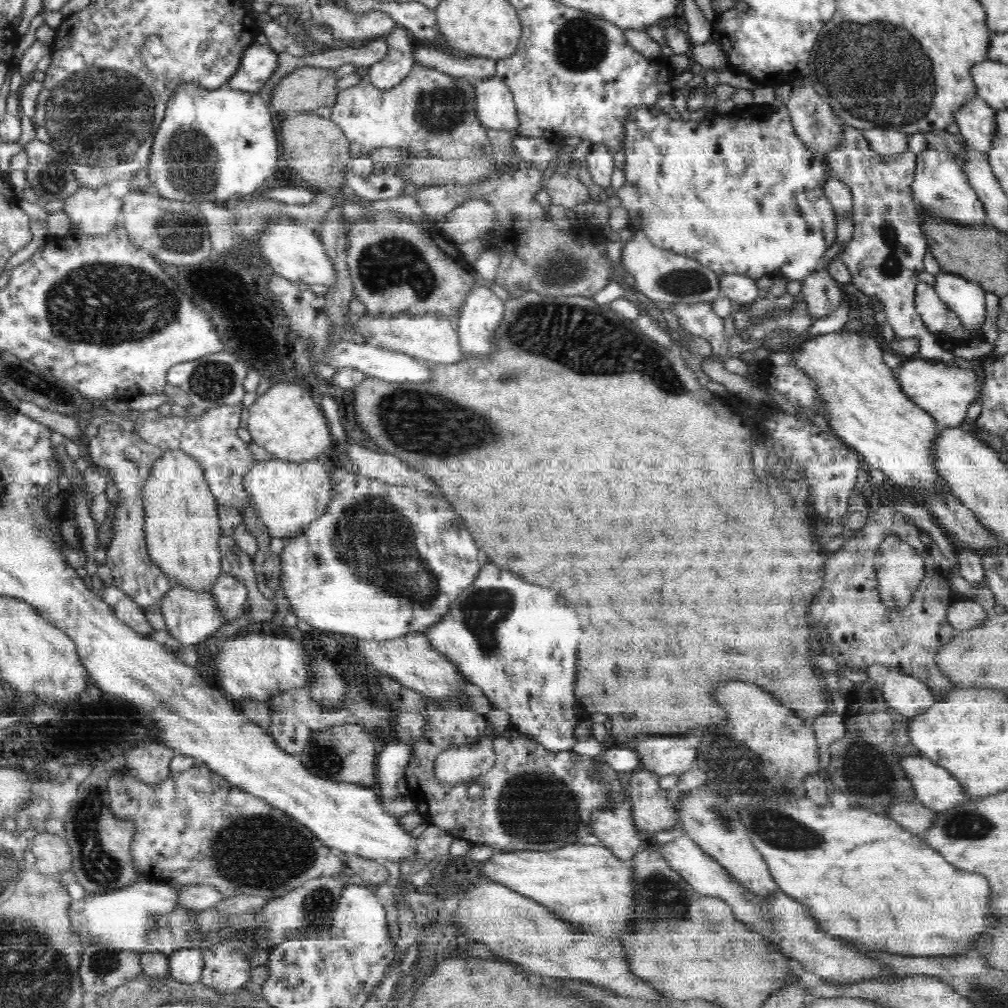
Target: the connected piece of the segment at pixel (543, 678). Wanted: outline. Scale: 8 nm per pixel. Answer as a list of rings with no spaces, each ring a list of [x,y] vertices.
[[[494,564],[481,567],[476,580],[461,592],[446,616],[423,632],[438,652],[445,653],[470,684],[479,686],[494,708],[510,714],[511,725],[552,752],[571,750],[575,745],[575,726],[586,711],[574,694],[576,646],[582,628],[572,604],[548,590],[528,584],[508,570]]]

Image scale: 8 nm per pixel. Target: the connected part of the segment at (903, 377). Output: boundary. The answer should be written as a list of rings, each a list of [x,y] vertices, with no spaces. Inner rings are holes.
[[[915,357],[911,361],[902,363],[895,372],[901,391],[913,400],[914,404],[929,412],[942,428],[960,427],[960,422],[964,422],[966,418],[968,406],[976,400],[980,392],[980,384],[974,374],[960,370],[958,366],[948,366],[943,362],[932,364],[928,359]]]

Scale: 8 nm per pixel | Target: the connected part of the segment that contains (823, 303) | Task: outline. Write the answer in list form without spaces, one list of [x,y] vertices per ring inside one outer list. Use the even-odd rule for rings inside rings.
[[[816,269],[801,281],[801,293],[814,319],[833,313],[842,300],[842,292],[827,269]]]

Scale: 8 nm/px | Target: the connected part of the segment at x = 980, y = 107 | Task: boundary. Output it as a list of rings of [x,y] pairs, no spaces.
[[[977,96],[956,112],[953,124],[958,126],[970,149],[983,153],[991,149],[996,136],[995,112],[996,109]]]

